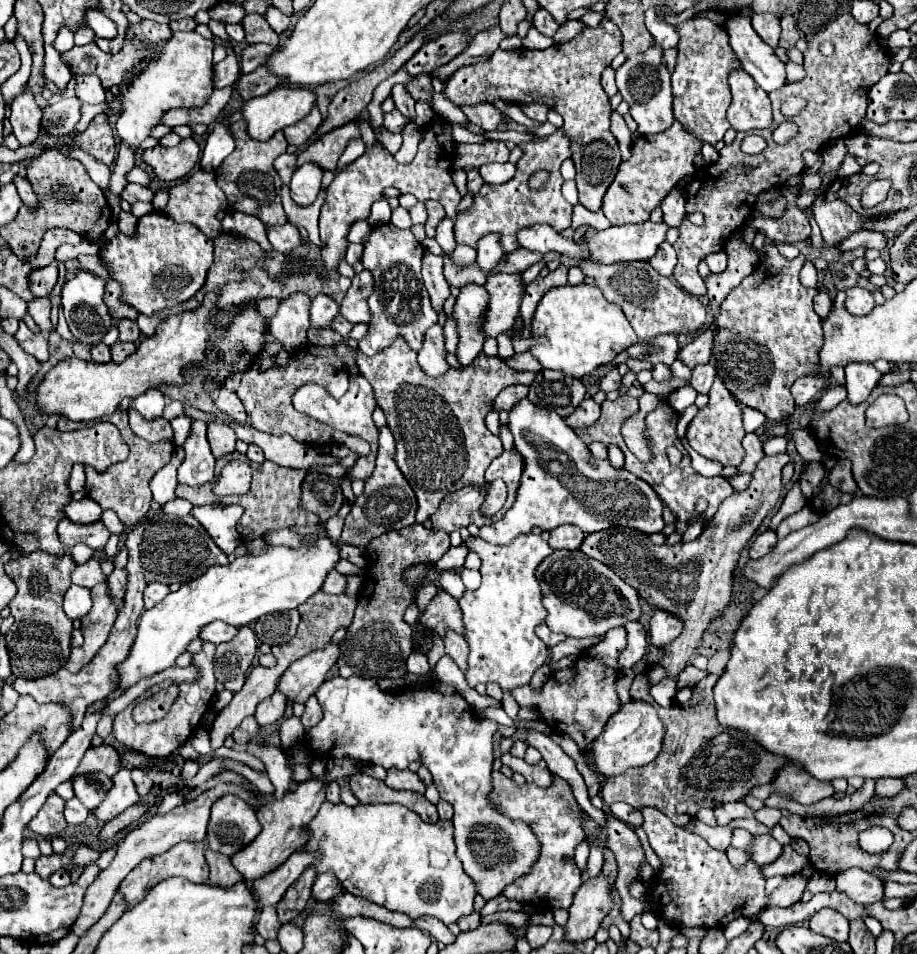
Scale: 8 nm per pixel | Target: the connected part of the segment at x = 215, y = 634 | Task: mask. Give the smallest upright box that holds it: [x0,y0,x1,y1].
[200,622,236,644]

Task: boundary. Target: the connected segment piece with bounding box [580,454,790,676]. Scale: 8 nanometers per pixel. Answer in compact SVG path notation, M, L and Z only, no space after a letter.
M788 454L764 456L752 472L750 486L744 492L734 492L734 496L728 496L720 504L710 526L704 528L704 532L692 542L656 546L652 544L648 534L632 528L608 528L586 534L580 546L586 556L610 566L626 584L630 584L638 592L638 596L646 604L658 610L662 608L664 612L670 612L684 622L682 634L670 644L668 654L660 662L662 666L666 666L668 676L676 676L688 666L694 650L702 644L702 636L710 622L720 616L730 604L732 574L738 564L740 552L754 536L762 520L776 506L782 490L780 472L788 462Z

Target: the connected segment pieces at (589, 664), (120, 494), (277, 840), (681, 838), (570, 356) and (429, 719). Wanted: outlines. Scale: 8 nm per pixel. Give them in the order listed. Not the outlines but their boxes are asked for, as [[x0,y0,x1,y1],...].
[[512,628,626,754],[84,408,174,528],[232,780,322,880],[642,808,807,926],[530,284,638,378],[300,676,540,900]]

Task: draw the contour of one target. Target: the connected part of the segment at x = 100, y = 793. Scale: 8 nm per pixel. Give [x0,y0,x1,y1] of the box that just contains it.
[72,774,112,810]

